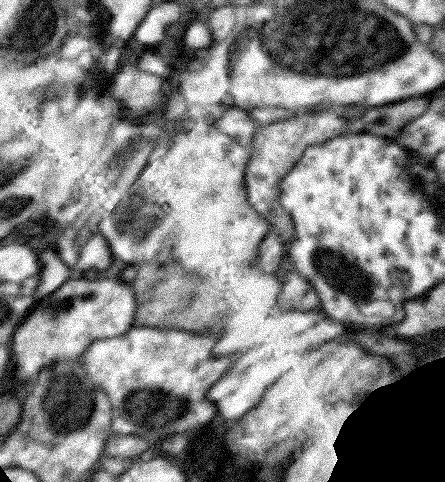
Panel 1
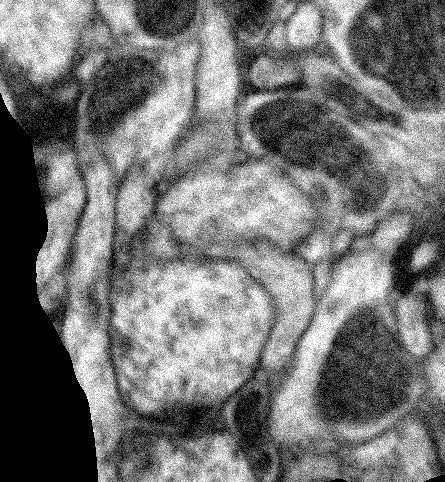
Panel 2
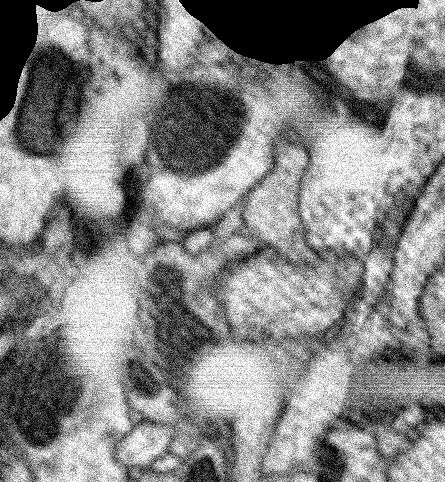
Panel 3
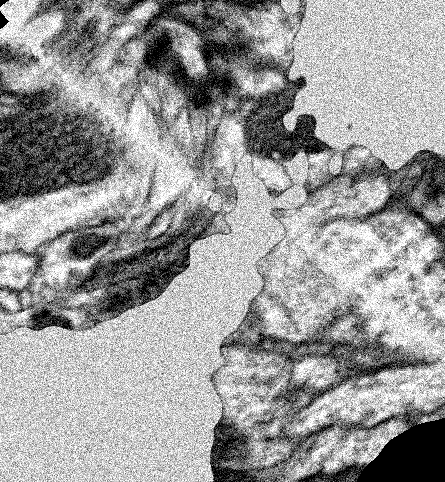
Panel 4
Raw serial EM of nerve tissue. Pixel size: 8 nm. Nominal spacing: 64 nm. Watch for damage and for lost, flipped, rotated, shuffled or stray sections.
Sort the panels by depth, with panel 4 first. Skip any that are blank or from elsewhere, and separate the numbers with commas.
4, 3, 2, 1

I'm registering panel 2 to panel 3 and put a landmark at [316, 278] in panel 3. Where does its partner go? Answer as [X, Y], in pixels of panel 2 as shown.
[199, 236]

